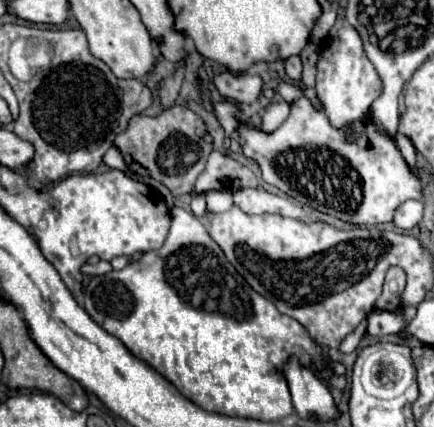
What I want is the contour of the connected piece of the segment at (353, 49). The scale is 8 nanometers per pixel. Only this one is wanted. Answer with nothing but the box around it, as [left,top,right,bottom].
[316,24,382,128]

